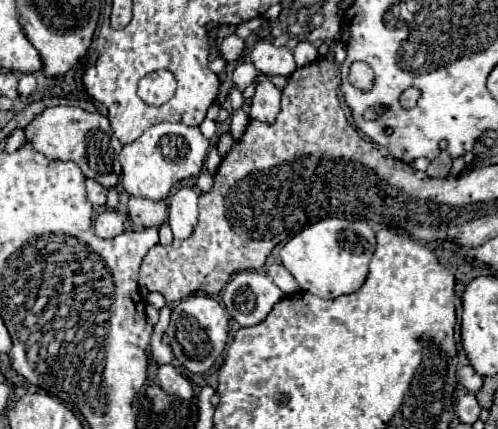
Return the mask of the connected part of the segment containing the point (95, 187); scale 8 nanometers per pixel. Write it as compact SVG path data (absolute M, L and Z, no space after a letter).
M86 178L86 192L88 192L88 200L90 200L94 206L104 206L104 204L106 204L108 188L104 188L102 184Z

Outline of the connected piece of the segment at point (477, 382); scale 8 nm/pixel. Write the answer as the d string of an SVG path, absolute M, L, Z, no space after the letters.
M462 366L458 370L458 380L470 390L470 392L478 392L482 388L482 376L474 372L472 366Z

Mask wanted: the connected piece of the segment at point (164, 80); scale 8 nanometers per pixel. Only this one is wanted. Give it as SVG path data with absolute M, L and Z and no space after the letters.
M154 70L138 82L138 96L146 104L162 104L174 96L176 78L170 70Z

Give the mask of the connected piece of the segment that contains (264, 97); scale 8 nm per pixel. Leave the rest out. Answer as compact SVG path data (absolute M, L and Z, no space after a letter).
M258 74L254 84L256 84L256 92L252 96L250 118L258 118L260 122L274 122L280 110L280 92L282 90L276 88L266 74Z

